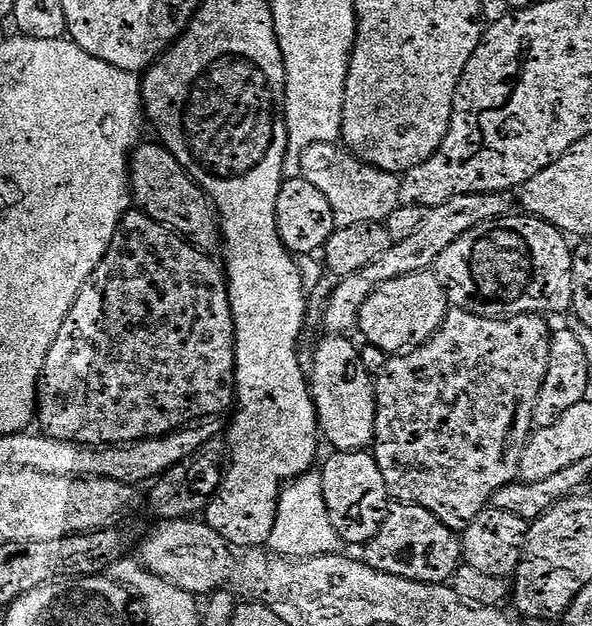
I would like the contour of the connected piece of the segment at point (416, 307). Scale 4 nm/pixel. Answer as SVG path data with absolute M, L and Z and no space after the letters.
M432 270L420 271L379 284L371 293L371 297L363 301L359 309L356 330L361 331L362 340L366 344L377 346L390 357L423 345L443 325L450 310L449 298L443 293L443 285L439 285L436 275Z

